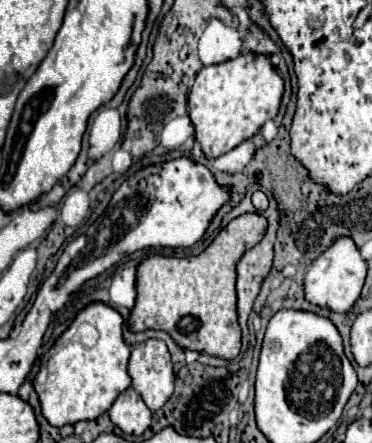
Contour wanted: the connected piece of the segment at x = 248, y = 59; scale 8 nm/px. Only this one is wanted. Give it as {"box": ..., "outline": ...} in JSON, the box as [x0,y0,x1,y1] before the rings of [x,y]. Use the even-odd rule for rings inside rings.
{"box":[189,52,285,158],"outline":[[[245,52],[233,60],[201,68],[189,90],[189,116],[205,156],[217,158],[255,136],[265,120],[277,116],[283,90],[285,82],[265,54]]]}

